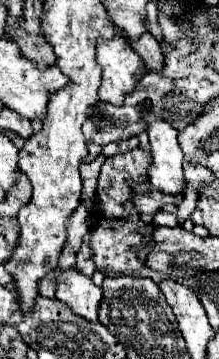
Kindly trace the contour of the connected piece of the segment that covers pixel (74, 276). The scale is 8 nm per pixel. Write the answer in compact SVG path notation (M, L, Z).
M71 265L69 269L59 271L55 283L59 301L67 303L73 309L73 313L79 313L81 317L91 321L99 321L97 311L103 291L91 281L91 277L79 273L77 265Z

